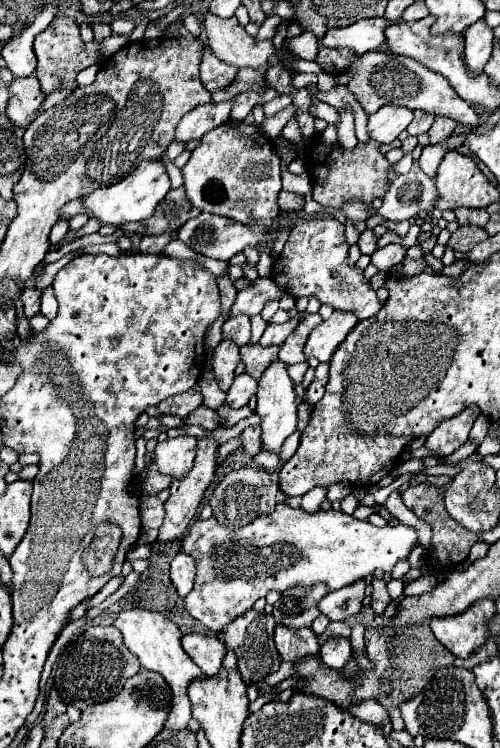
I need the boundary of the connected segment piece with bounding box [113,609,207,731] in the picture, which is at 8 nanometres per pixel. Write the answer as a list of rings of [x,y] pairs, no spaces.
[[[129,609],[129,611],[121,611],[119,617],[113,623],[125,639],[127,649],[139,657],[141,667],[149,669],[149,671],[157,671],[159,675],[163,675],[163,679],[167,681],[167,685],[171,687],[171,695],[173,695],[173,707],[169,711],[169,717],[165,721],[167,729],[173,731],[181,731],[189,725],[191,721],[191,701],[187,697],[187,687],[189,683],[193,683],[195,679],[205,679],[207,675],[191,661],[191,657],[183,651],[181,647],[181,631],[179,627],[165,619],[163,615],[157,615],[153,611],[145,611],[145,609]]]

